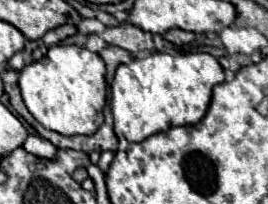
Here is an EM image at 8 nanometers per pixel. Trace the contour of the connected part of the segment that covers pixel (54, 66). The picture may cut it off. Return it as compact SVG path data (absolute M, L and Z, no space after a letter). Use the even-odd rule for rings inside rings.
M52 45L40 61L30 63L20 71L20 91L28 111L46 129L56 131L60 135L94 135L104 121L102 117L102 109L106 103L104 75L106 75L106 67L98 53L92 53L86 47L78 47L78 45Z

